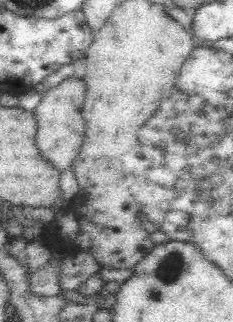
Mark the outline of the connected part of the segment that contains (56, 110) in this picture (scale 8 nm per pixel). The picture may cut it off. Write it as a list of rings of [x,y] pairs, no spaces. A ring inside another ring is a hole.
[[[69,77],[63,79],[57,86],[49,87],[41,94],[41,100],[32,111],[37,119],[38,134],[37,147],[42,156],[61,168],[62,172],[68,170],[75,158],[81,153],[87,130],[82,115],[85,100],[86,84],[84,79]]]

